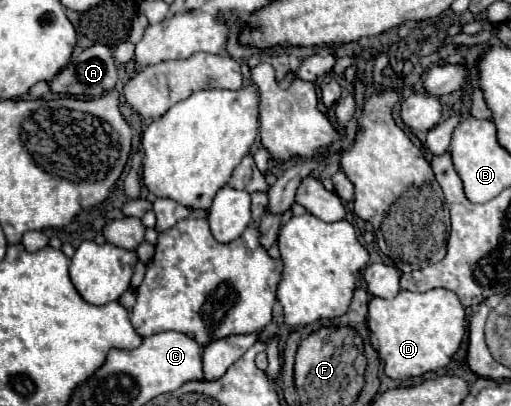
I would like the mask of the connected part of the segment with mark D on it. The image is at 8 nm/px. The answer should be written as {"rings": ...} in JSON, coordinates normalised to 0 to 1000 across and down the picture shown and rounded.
{"rings":[[[847,709],[824,724],[785,714],[765,739],[730,734],[718,793],[738,833],[738,867],[753,892],[753,921],[773,936],[871,906],[910,833],[910,759],[894,724],[875,709]]]}

